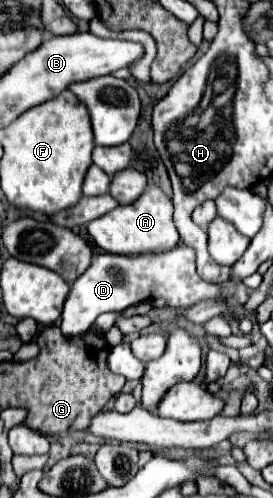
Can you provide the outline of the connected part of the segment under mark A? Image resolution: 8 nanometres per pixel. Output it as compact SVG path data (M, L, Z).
M149 184L145 192L127 206L117 206L109 214L89 222L87 230L95 244L111 254L125 254L125 256L137 256L137 254L159 254L175 248L179 244L179 232L171 220L173 216L173 204L171 198L159 190L157 186Z

